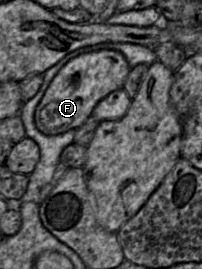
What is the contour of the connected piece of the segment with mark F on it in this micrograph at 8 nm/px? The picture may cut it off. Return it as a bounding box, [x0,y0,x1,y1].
[34,49,131,136]

